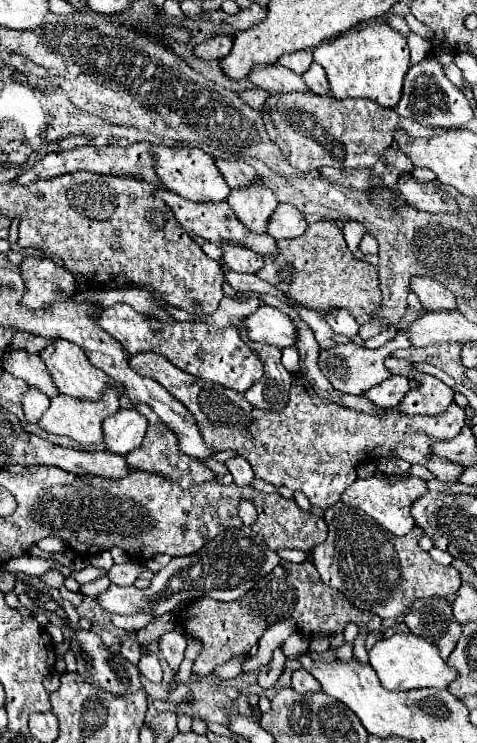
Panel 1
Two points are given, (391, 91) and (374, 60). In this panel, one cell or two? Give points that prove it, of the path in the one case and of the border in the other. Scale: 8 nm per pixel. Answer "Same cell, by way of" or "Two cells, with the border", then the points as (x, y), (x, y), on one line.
Same cell, by way of (383, 73)

